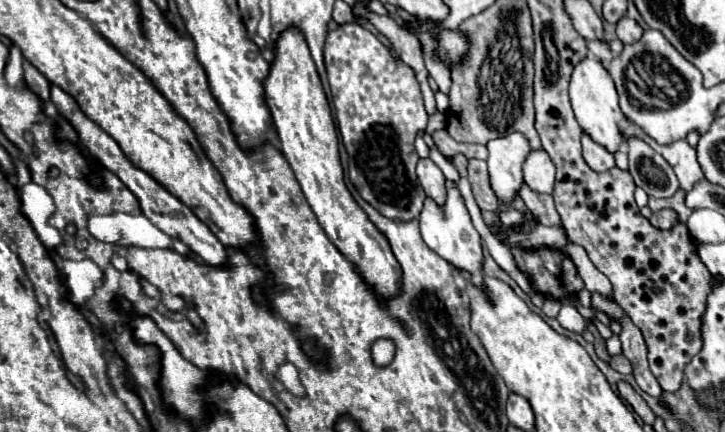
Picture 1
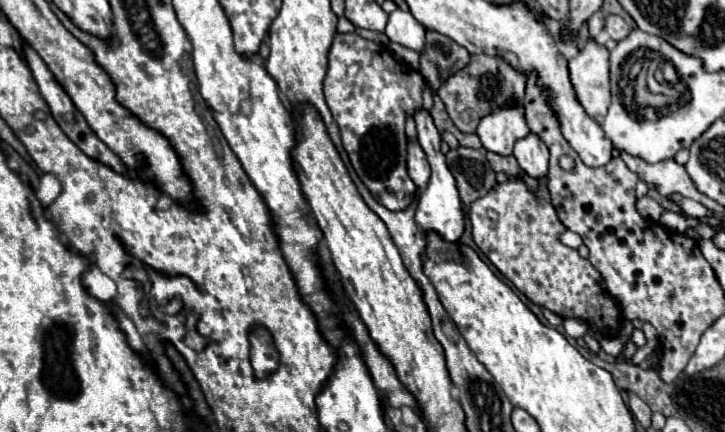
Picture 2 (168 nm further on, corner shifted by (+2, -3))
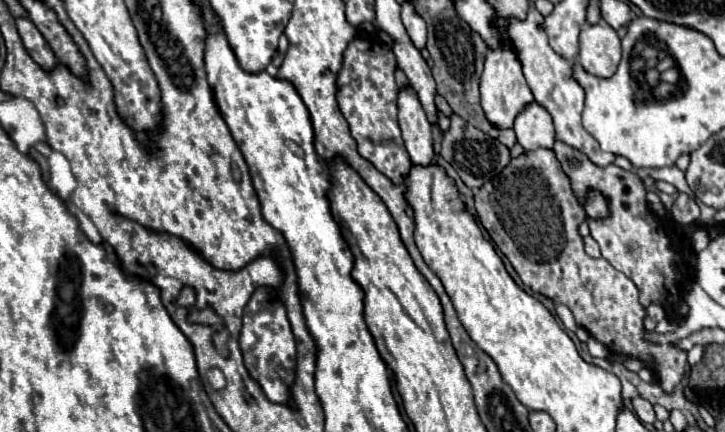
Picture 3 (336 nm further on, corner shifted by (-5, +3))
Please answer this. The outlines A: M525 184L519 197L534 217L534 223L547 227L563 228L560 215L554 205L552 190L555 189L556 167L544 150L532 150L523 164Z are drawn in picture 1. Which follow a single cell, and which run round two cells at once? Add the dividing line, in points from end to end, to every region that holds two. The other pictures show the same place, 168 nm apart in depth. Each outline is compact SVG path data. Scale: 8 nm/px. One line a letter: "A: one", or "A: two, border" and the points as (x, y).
A: two, border (525, 184), (536, 192), (551, 195)

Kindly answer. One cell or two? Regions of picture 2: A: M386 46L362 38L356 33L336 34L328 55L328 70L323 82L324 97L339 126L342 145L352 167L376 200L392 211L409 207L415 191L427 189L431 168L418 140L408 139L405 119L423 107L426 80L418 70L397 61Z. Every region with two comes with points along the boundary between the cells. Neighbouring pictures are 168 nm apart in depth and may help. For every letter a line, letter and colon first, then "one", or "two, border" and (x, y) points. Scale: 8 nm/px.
A: two, border (408, 139), (406, 141), (406, 171), (408, 177), (418, 189)

